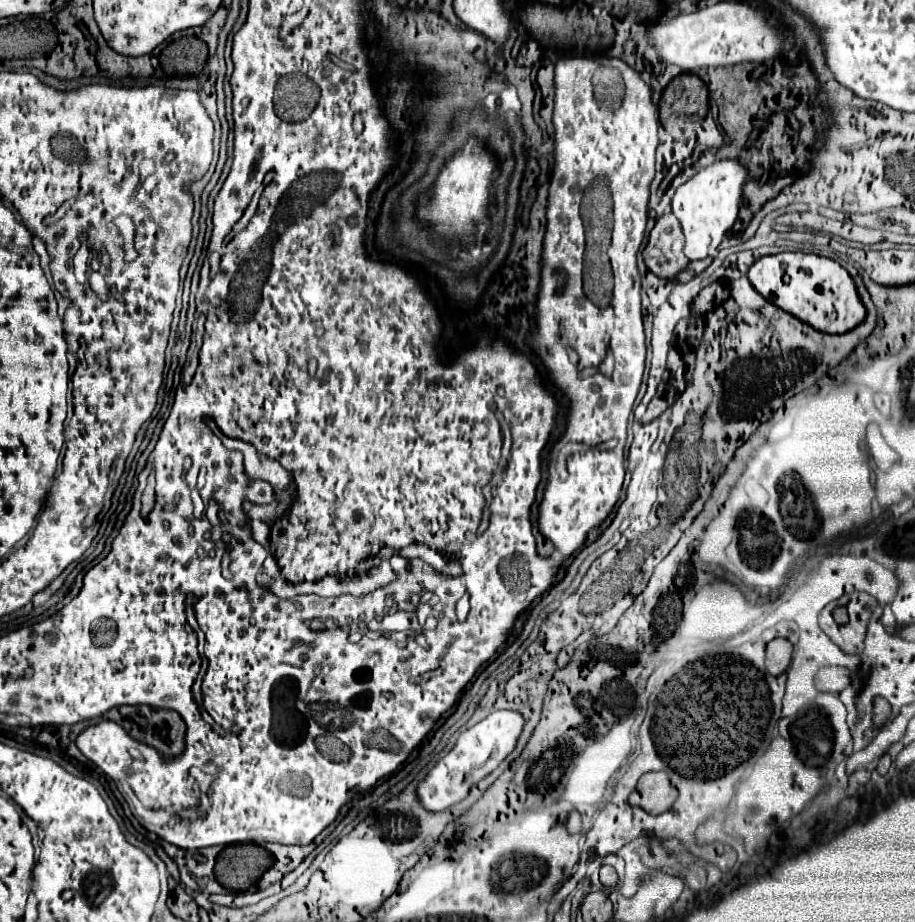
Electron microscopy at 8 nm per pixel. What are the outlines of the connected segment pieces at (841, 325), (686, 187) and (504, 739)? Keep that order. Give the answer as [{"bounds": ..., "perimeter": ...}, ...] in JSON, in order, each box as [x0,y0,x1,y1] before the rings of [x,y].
[{"bounds":[747,252,865,334],"perimeter":[[[801,252],[763,256],[749,268],[747,278],[763,298],[819,332],[843,334],[865,318],[865,306],[857,296],[849,272],[831,258]]]},{"bounds":[671,160,747,262],"perimeter":[[[721,160],[703,168],[691,180],[687,180],[675,190],[675,196],[671,200],[671,212],[681,224],[685,236],[683,252],[691,262],[707,258],[709,250],[721,244],[725,232],[737,220],[737,212],[741,204],[741,186],[745,178],[747,178],[745,166],[741,166],[735,160]]]},{"bounds":[417,712,523,812],"perimeter":[[[493,712],[489,714],[485,720],[481,720],[479,724],[467,728],[465,732],[461,732],[461,736],[457,738],[457,744],[453,746],[453,750],[441,758],[431,770],[429,774],[417,784],[417,800],[419,804],[427,810],[427,812],[443,812],[449,806],[457,804],[459,800],[463,800],[469,792],[469,788],[479,782],[483,776],[487,776],[493,768],[497,768],[497,764],[509,756],[515,748],[515,742],[519,738],[523,730],[523,718],[517,712]]]}]

